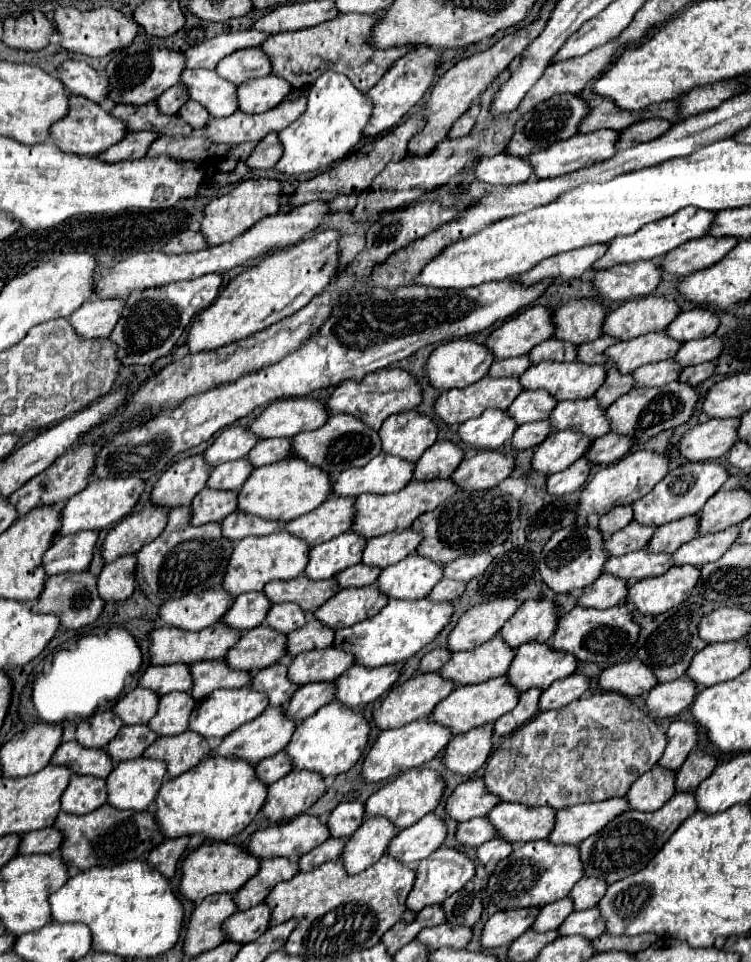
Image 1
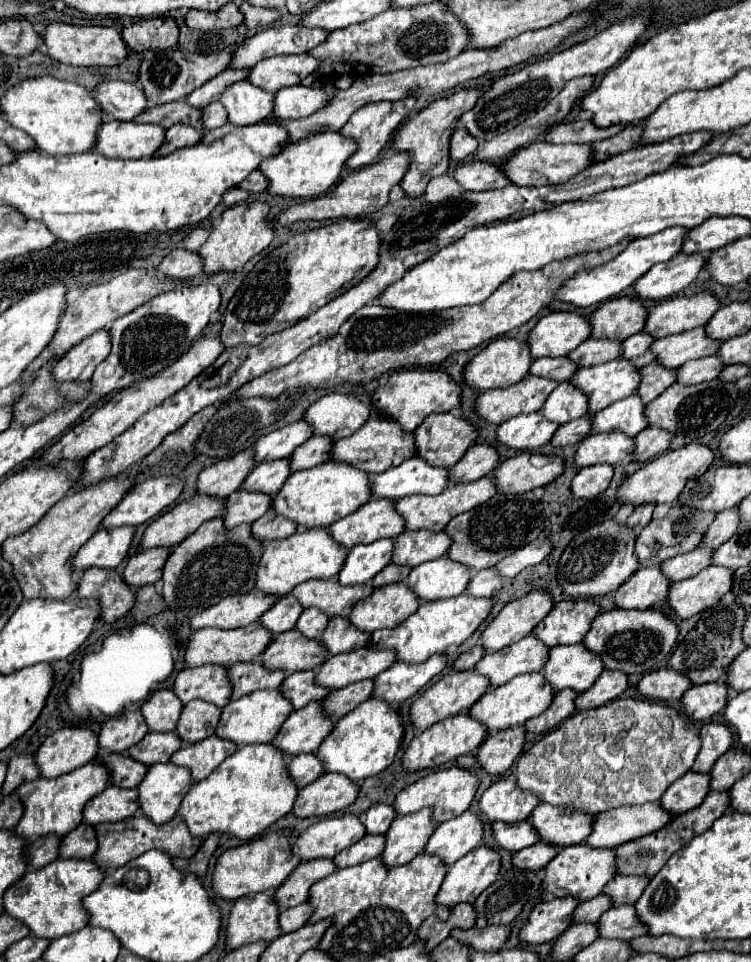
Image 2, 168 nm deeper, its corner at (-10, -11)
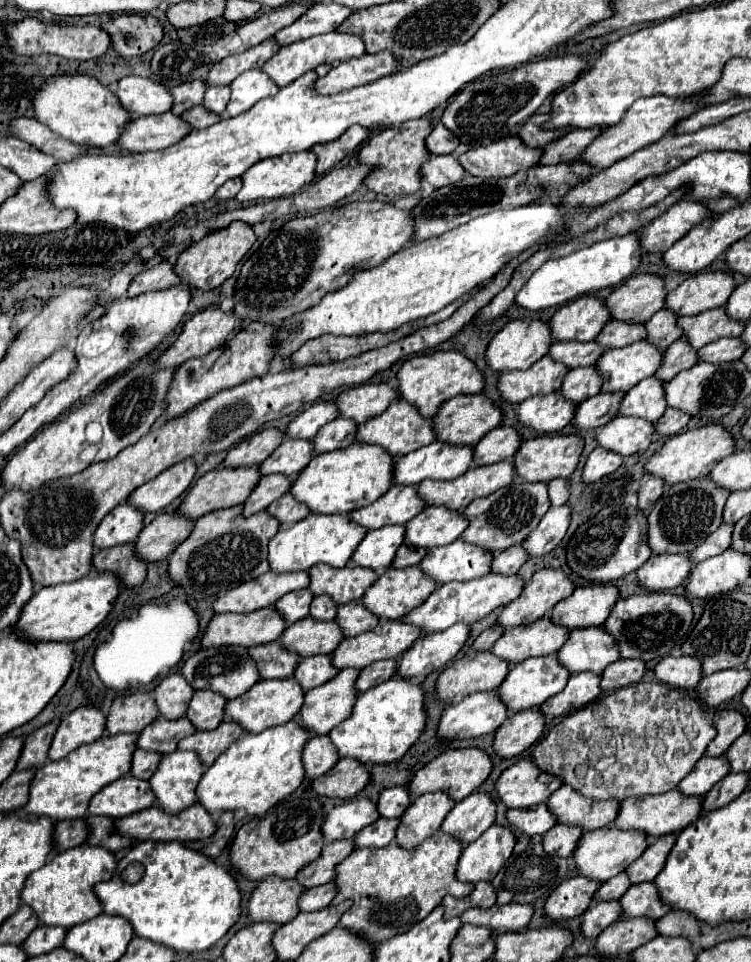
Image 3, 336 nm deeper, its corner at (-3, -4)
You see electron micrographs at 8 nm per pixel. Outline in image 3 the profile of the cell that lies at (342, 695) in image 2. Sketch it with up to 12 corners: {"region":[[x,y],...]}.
{"region":[[396,659],[368,665],[356,681],[364,693],[396,675]]}

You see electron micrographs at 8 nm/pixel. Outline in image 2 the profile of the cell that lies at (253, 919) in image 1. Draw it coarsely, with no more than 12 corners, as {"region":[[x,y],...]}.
{"region":[[309,904],[279,914],[281,932],[301,928],[311,916]]}

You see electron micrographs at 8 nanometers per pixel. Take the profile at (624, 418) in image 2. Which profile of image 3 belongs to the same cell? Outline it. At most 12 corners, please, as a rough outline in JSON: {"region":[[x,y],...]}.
{"region":[[648,377],[626,393],[620,413],[658,421],[664,381]]}

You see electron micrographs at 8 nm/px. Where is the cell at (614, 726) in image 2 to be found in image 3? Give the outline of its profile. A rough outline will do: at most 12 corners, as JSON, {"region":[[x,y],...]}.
{"region":[[640,681],[532,761],[590,799],[678,787],[714,739],[698,695]]}

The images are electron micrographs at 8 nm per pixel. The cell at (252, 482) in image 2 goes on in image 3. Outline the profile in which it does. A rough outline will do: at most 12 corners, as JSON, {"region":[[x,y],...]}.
{"region":[[288,439],[260,469],[296,477],[314,457],[312,439]]}

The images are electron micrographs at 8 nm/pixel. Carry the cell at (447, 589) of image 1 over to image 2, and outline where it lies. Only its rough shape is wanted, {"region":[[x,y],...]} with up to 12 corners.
{"region":[[489,568],[471,574],[465,594],[491,598],[501,578]]}

